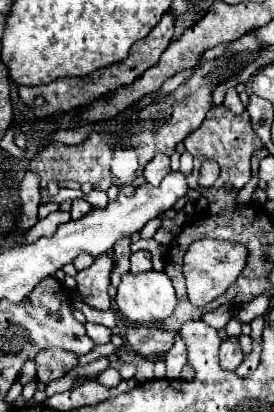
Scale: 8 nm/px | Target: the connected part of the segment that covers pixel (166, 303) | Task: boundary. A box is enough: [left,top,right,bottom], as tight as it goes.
[116,272,176,326]

